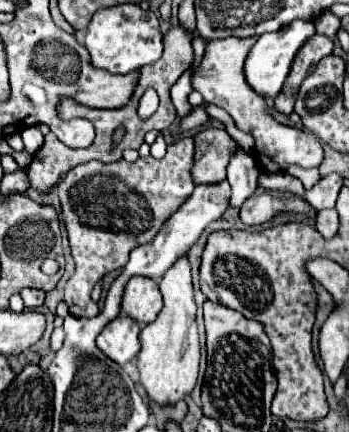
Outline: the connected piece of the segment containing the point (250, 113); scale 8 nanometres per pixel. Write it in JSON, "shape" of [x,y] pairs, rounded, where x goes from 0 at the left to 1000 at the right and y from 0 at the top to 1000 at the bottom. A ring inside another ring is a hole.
{"shape":[[[739,83],[734,88],[636,88],[636,97],[602,97],[602,106],[590,106],[590,125],[573,157],[550,176],[556,208],[567,208],[585,222],[585,236],[642,250],[670,273],[676,296],[688,296],[693,306],[716,310],[734,324],[728,356],[739,366],[745,356],[756,356],[791,380],[791,384],[756,384],[756,389],[779,398],[819,398],[831,384],[860,384],[860,389],[917,384],[917,375],[928,370],[928,347],[917,324],[888,306],[791,282],[779,264],[768,259],[762,231],[739,227],[739,218],[728,218],[716,199],[705,199],[699,190],[705,181],[693,171],[693,144],[734,93]]]}

